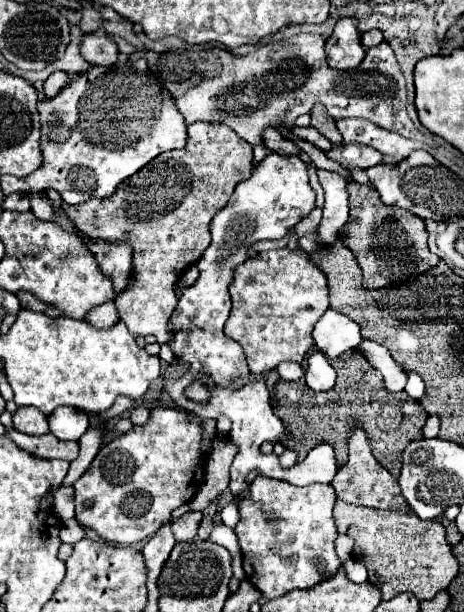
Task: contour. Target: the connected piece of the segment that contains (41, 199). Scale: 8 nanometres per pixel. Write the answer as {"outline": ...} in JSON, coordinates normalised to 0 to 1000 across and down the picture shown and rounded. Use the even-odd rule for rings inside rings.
{"outline":[[[75,314],[75,317],[63,317],[63,327],[67,327],[67,346],[80,356],[88,356],[88,359],[114,359],[114,353],[119,353],[123,343],[114,340],[114,333],[110,333],[110,327],[106,327],[101,317]]]}

